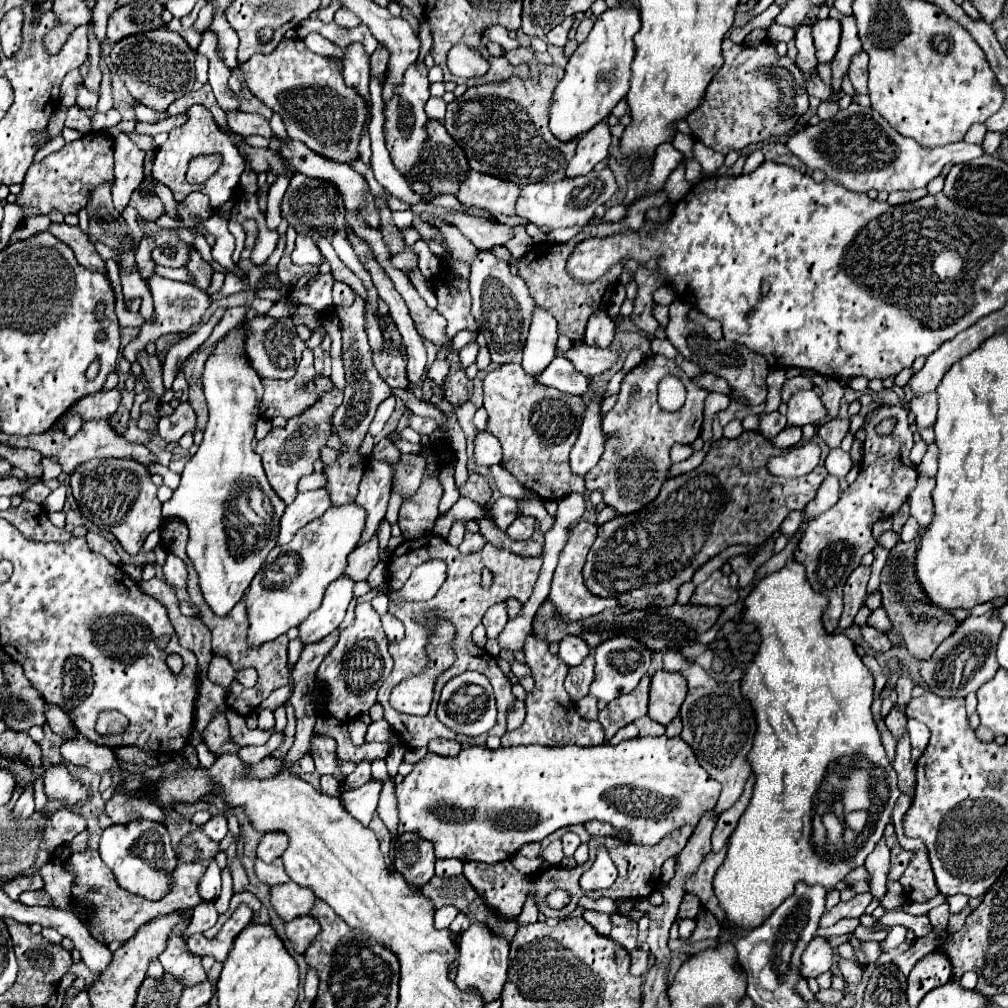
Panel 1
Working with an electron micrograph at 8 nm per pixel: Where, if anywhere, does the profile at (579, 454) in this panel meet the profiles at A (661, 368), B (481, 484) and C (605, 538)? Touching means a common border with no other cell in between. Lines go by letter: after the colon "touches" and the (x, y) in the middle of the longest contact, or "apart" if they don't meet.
A: touches (603, 448)
B: apart
C: apart

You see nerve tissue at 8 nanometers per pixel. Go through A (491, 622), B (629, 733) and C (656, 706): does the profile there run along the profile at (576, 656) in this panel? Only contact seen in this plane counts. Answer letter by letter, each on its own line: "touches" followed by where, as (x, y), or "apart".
A: apart
B: apart
C: apart

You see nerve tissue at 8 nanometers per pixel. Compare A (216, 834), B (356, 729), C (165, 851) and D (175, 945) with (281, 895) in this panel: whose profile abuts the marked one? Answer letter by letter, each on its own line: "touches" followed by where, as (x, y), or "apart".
A: apart
B: apart
C: apart
D: apart

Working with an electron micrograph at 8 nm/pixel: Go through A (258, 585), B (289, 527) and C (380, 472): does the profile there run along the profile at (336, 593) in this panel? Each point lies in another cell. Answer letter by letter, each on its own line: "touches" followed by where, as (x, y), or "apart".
A: touches (320, 602)
B: apart
C: apart

